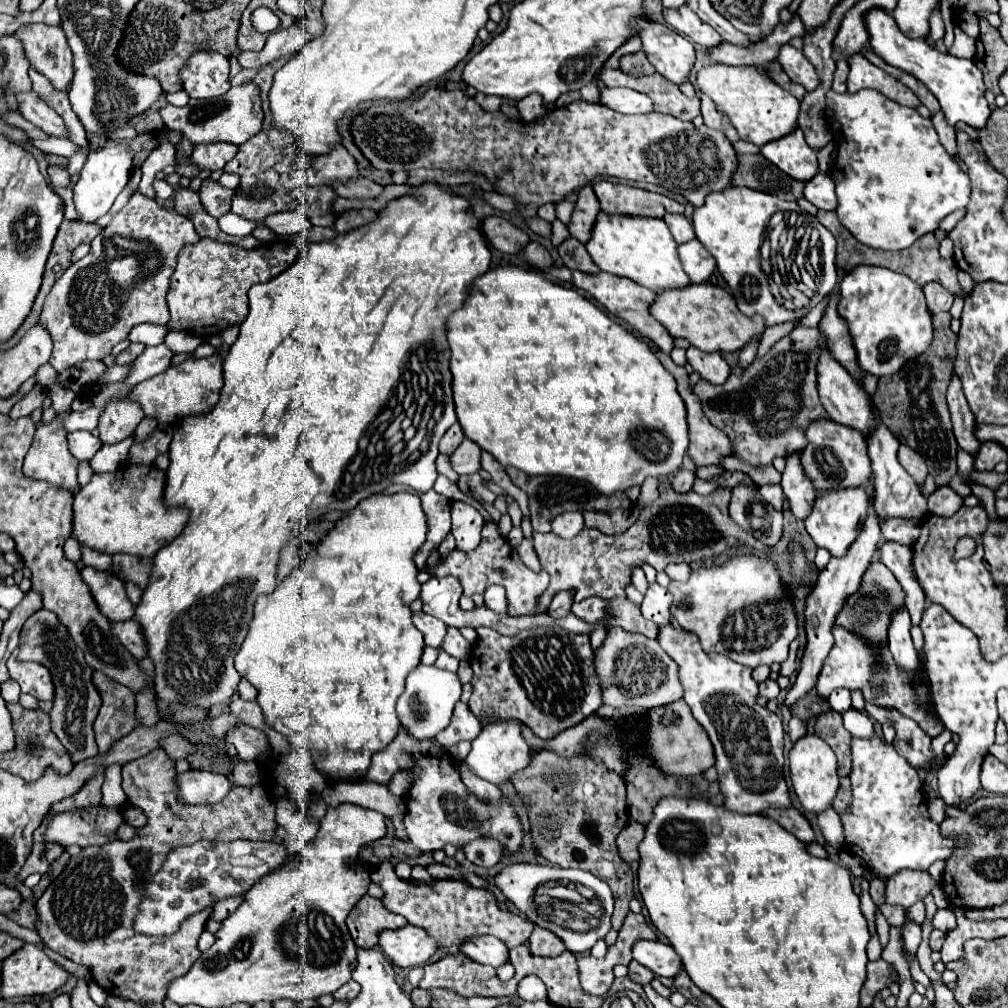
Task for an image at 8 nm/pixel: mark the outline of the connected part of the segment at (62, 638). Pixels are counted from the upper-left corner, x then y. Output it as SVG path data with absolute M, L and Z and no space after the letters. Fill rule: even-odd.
M40 609L40 613L34 613L24 629L20 639L20 655L18 661L36 661L50 669L52 681L56 685L56 697L54 697L54 709L50 713L52 717L52 731L58 737L58 741L66 747L72 763L84 761L88 757L94 757L98 753L92 723L96 719L96 713L100 709L100 695L96 693L96 687L92 685L92 669L84 661L82 649L74 645L74 641L68 637L68 631L64 625L60 625L58 617L52 615L48 609Z

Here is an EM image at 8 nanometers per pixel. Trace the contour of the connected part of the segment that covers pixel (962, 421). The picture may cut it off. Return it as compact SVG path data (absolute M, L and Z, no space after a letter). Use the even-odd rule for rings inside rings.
M956 373L952 375L952 383L948 387L948 405L950 405L950 415L952 415L952 425L954 425L954 435L958 445L966 449L970 455L976 455L976 449L980 447L976 437L972 437L972 429L976 429L976 421L966 403L966 397L962 393L962 385Z

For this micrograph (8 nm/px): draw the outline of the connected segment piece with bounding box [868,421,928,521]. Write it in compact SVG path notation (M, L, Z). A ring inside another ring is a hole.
M880 421L880 429L876 429L876 433L872 433L872 441L868 441L868 455L870 455L872 471L874 471L874 479L872 479L872 483L874 483L874 511L878 515L878 521L886 521L892 517L921 519L922 515L928 511L926 499L922 497L918 485L914 483L912 477L908 477L904 467L896 461L898 445L900 443L896 441L896 437L892 437L892 433L888 433L888 429L884 429L882 421Z

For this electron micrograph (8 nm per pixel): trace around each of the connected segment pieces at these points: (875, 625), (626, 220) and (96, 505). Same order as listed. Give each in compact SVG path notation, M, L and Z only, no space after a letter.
M872 563L862 579L860 589L846 601L844 609L838 613L836 625L850 627L854 633L860 633L868 641L876 645L884 645L888 635L888 613L892 613L896 605L904 605L904 591L900 589L900 583L892 575L892 571L886 569L886 565Z
M600 213L586 249L592 261L602 271L632 279L634 283L648 287L656 293L668 289L684 289L692 285L690 277L680 265L678 245L672 233L668 233L664 221L656 221L650 217L608 217L606 213Z
M126 465L114 473L94 475L92 481L74 495L74 523L70 537L100 553L128 553L136 557L154 557L164 545L172 543L190 517L186 507L168 507L164 503L166 473L154 465Z

